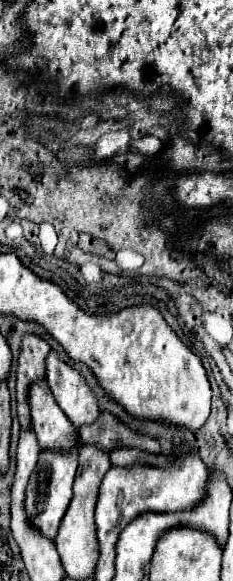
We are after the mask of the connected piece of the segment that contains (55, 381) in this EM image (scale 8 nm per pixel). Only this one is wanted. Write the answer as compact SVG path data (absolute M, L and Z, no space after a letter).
M55 350L49 352L45 360L45 380L65 416L73 422L75 428L91 424L99 416L99 406L93 390L87 386L85 378L63 362Z

